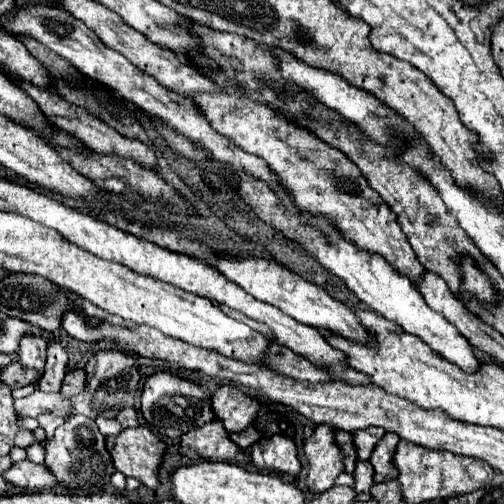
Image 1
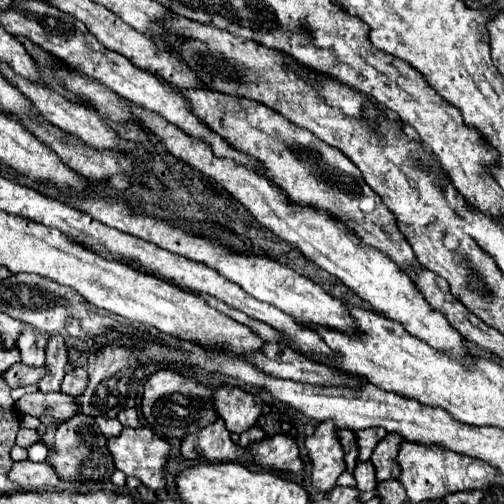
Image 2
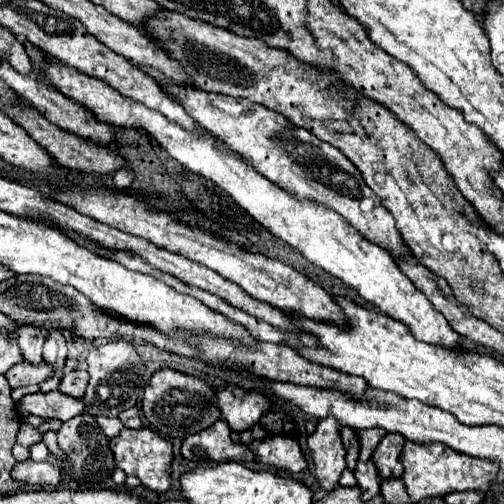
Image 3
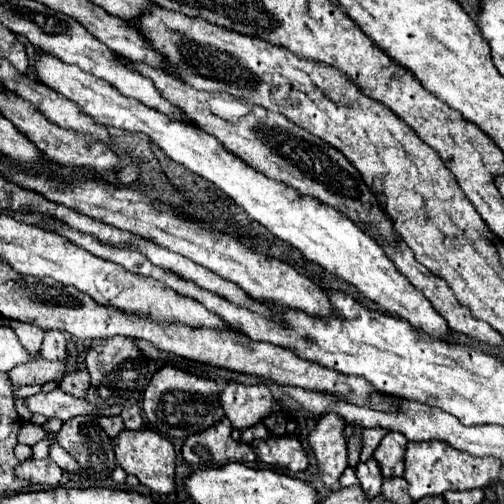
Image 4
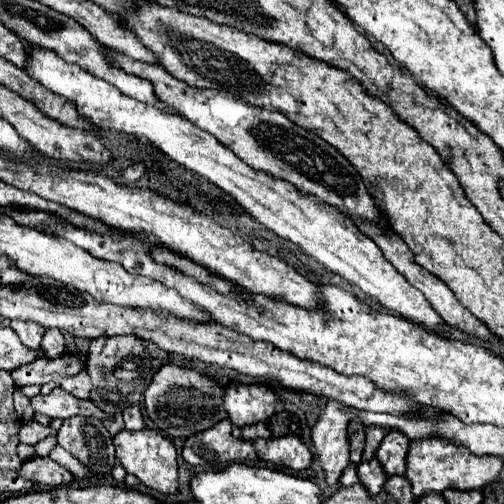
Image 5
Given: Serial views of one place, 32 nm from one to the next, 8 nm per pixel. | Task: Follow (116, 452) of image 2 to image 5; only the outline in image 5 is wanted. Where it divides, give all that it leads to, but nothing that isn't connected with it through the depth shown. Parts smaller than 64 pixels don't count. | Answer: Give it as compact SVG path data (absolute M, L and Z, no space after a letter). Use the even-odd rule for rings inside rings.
M144 428L138 432L128 432L128 430L118 432L114 436L114 444L116 444L116 458L126 468L128 474L134 474L142 484L162 494L174 494L178 490L178 464L172 440L160 436L156 430Z

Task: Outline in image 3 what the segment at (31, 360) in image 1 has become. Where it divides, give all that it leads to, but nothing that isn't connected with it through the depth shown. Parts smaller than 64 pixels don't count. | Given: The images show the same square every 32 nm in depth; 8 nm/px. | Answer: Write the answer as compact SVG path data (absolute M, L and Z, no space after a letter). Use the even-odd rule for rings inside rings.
M20 326L16 330L18 334L18 344L24 352L26 362L30 364L40 364L42 362L42 344L44 344L44 330L36 328L36 326Z

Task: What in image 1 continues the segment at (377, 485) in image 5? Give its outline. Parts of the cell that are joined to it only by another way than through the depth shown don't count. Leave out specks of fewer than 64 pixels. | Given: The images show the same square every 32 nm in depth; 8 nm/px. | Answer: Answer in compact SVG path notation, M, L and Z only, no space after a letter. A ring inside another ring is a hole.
M356 462L354 480L356 480L354 490L358 492L358 498L360 498L360 500L372 498L370 488L372 488L372 484L374 484L374 468L372 468L370 462Z

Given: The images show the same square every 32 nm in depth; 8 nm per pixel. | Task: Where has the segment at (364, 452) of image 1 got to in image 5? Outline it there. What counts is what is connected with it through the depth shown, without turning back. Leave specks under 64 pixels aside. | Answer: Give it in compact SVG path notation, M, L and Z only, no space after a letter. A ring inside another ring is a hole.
M368 426L368 428L366 428L366 448L364 448L362 460L372 460L372 456L376 454L376 448L378 448L380 442L384 440L386 432L388 432L388 430L382 428L382 426Z

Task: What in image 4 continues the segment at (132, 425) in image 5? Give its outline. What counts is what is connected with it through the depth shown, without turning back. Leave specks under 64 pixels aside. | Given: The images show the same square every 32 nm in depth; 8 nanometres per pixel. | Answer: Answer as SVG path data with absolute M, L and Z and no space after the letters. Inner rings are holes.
M134 404L128 410L124 410L122 412L122 418L124 418L124 426L128 430L140 430L142 428L142 412L140 412L140 406L138 404Z

